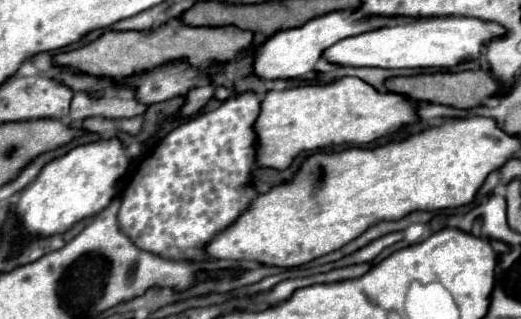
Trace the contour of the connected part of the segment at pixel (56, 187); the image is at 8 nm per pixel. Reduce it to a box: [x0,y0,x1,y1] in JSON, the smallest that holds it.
[16,137,130,237]

